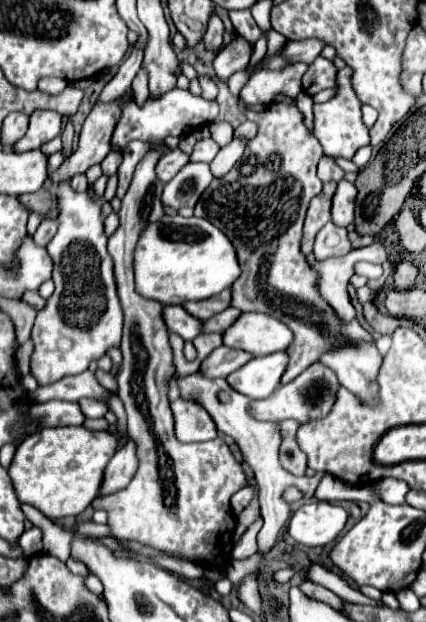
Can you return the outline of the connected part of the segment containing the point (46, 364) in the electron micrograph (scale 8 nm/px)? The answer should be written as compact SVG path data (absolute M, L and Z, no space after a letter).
M69 184L57 188L57 198L61 204L61 214L57 216L59 230L47 244L47 252L55 262L55 292L37 314L31 334L35 344L31 354L31 376L35 376L39 386L87 370L91 360L99 360L107 348L121 344L123 328L113 262L107 254L107 236L103 232L101 204L89 200L85 192L73 192Z

